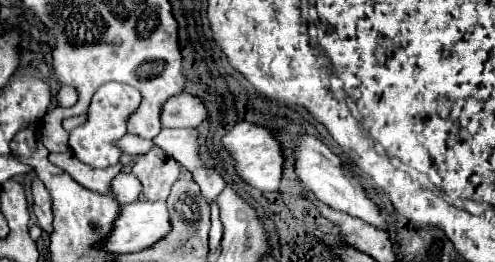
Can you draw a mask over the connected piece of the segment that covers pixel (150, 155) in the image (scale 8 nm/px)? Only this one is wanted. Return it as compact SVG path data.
M152 147L134 161L132 173L142 183L142 193L148 201L164 201L178 179L180 163L160 151L160 147Z

